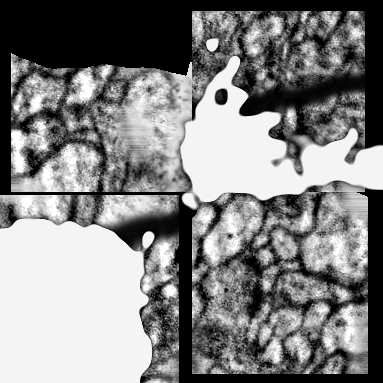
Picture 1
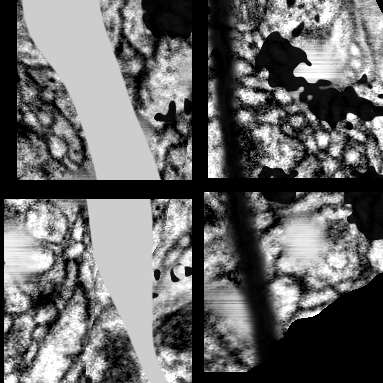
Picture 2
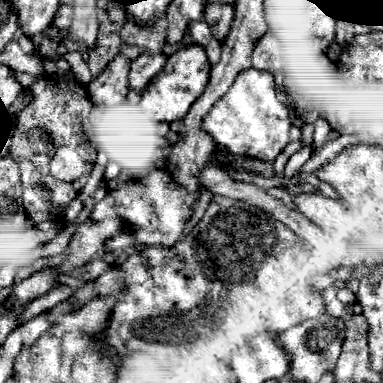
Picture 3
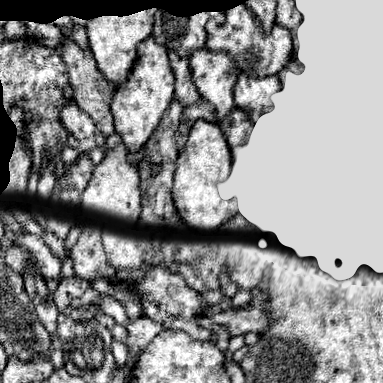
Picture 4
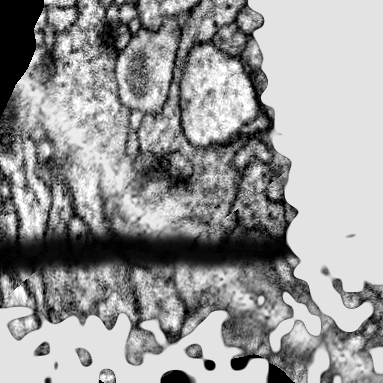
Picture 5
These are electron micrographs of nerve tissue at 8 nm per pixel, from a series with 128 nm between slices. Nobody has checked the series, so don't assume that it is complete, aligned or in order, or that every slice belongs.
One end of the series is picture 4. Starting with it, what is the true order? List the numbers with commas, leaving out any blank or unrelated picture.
4, 1, 5, 2, 3

